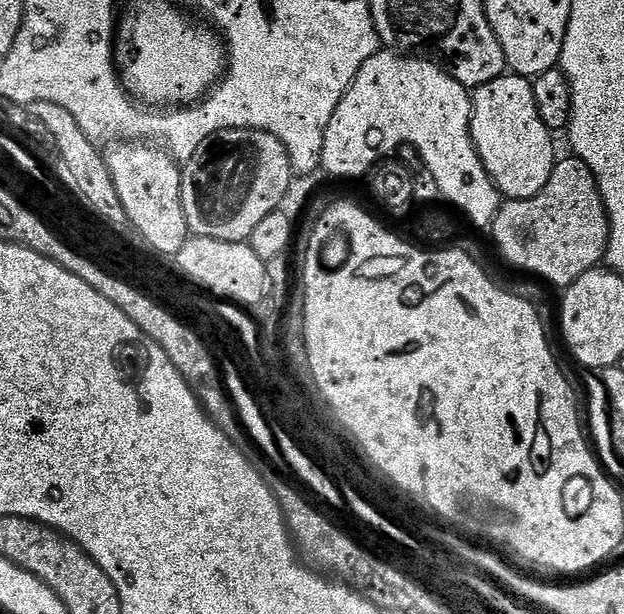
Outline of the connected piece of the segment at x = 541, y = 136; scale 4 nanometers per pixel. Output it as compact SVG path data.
M505 74L475 89L471 97L472 141L496 189L501 197L509 200L534 198L534 194L546 186L558 153L552 145L553 129L548 128L538 114L532 80Z

